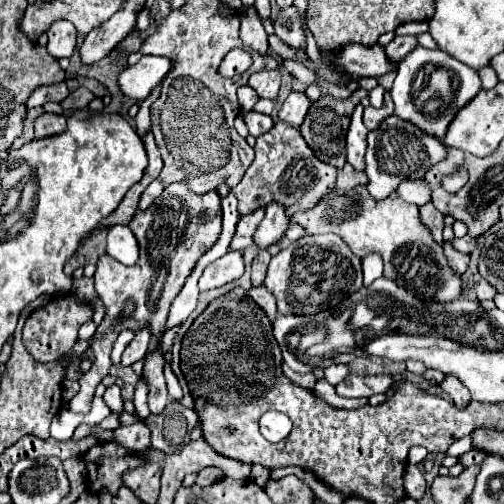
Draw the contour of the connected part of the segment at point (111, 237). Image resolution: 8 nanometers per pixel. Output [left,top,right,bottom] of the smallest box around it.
[107,225,139,265]

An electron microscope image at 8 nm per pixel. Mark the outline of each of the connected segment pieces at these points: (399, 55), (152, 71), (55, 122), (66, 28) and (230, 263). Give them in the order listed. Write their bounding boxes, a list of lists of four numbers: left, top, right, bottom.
[[385,37,417,63],[119,55,169,101],[35,113,67,139],[47,21,75,59],[199,251,243,291]]

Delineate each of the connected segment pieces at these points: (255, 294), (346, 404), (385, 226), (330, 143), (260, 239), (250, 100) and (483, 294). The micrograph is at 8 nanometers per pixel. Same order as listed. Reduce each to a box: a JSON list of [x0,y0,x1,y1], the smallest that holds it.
[[247,285,277,321],[313,379,367,409],[291,187,461,301],[299,89,367,169],[255,203,289,249],[237,85,257,111],[475,279,495,301]]

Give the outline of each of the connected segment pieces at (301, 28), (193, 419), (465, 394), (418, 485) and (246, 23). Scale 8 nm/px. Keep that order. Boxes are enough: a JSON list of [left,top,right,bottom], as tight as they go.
[[273,5,307,51],[145,401,197,455],[441,377,471,409],[405,465,427,500],[241,7,269,55]]

